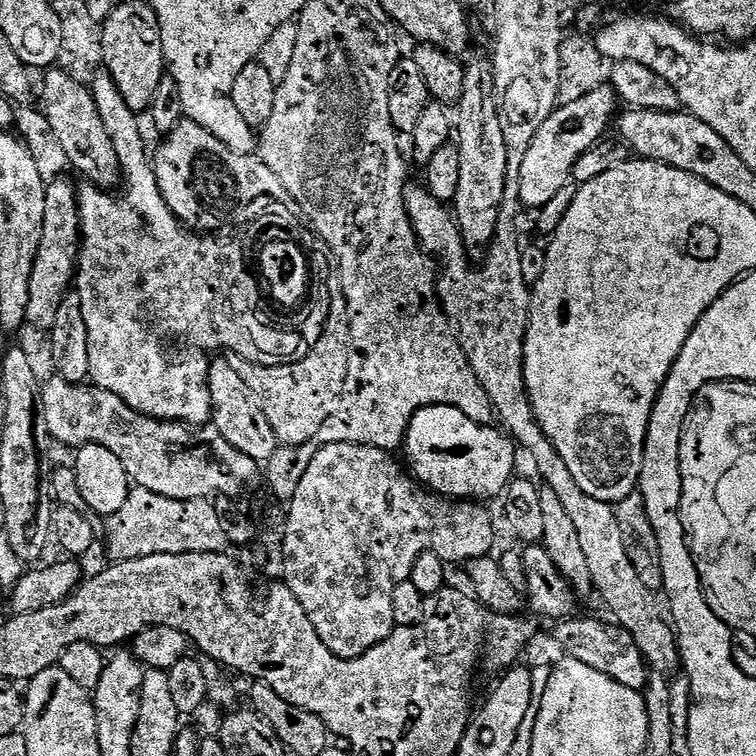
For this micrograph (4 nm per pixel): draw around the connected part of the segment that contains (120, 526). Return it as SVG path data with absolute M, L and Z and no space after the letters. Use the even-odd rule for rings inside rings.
M144 487L129 489L125 505L105 517L104 524L108 552L116 562L156 554L225 553L229 547L215 503L209 499L166 498Z

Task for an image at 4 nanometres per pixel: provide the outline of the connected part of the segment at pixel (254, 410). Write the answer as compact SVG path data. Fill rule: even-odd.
M227 358L213 359L208 366L208 385L210 386L210 398L212 399L211 423L234 446L234 450L242 450L251 460L263 462L271 461L275 457L278 441L274 430L270 430L270 422L266 422L266 414L254 398L254 390L238 378L234 366L230 366Z

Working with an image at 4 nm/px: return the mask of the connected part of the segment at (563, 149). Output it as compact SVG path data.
M603 86L586 94L584 98L578 99L578 102L557 106L550 114L550 118L546 118L546 122L542 122L538 134L534 134L534 142L530 142L530 150L526 150L526 158L522 158L522 174L518 181L518 194L520 203L525 209L542 209L554 198L554 194L557 194L558 190L570 183L574 164L578 162L578 158L582 158L582 154L586 154L588 150L607 137L604 135L607 134L608 127L611 124L613 127L618 116L616 108L618 109L616 93L612 91L611 87Z

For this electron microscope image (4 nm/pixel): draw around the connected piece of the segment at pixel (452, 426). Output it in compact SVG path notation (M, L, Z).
M435 404L414 414L408 423L402 452L408 455L411 475L427 491L461 502L489 502L495 496L503 497L512 483L518 448L499 427L479 424L466 418L462 410Z

